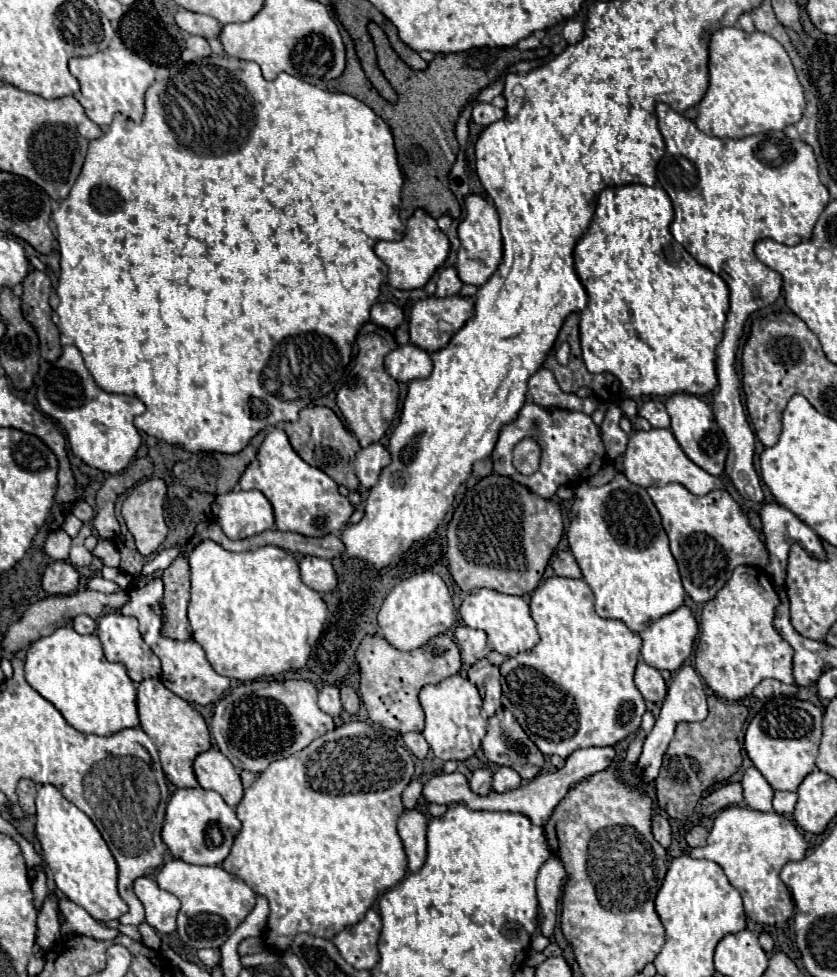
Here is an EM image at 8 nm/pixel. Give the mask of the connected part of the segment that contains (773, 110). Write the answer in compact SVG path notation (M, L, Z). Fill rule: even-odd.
M736 26L720 28L710 38L710 86L702 102L698 104L698 118L696 126L716 138L746 138L760 132L772 132L772 130L784 130L788 124L796 124L804 110L804 90L798 82L796 70L792 66L792 60L788 58L786 50L772 40L772 36L764 32L744 32Z

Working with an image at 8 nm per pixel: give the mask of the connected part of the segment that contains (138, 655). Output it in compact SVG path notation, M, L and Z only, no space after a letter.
M120 612L116 614L106 614L98 620L98 630L96 630L100 642L102 642L102 648L104 648L104 654L110 662L120 662L126 666L128 670L128 676L132 678L132 682L142 682L144 678L154 678L154 676L160 676L160 660L158 656L150 650L150 646L142 640L140 636L140 630L138 630L138 620L132 618L132 616L122 616Z

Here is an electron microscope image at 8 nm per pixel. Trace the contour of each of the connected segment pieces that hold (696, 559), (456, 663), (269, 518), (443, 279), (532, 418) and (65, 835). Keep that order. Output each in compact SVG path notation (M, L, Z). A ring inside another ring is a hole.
M666 484L650 486L648 494L662 516L662 526L670 538L670 550L678 562L682 584L696 604L712 600L736 566L750 564L765 568L768 564L769 555L760 540L760 532L750 526L748 514L728 490L722 488L706 496L694 496L682 484Z
M370 634L360 642L356 658L360 668L360 698L370 720L384 730L400 734L424 730L424 710L418 702L418 692L428 684L438 684L444 678L458 674L462 666L458 644L446 634L438 634L428 640L428 644L410 652L392 648L380 634Z
M232 490L216 496L216 522L230 540L244 540L274 528L274 510L260 490Z
M446 268L444 272L440 272L440 278L438 278L436 284L438 284L436 292L434 292L436 298L456 296L460 292L460 288L462 288L462 282L460 282L460 278L458 278L454 268Z
M526 402L516 422L504 426L504 430L500 432L492 458L494 458L494 472L514 478L516 482L524 484L542 498L552 498L552 494L556 494L560 484L578 482L582 478L580 474L584 474L584 468L586 468L586 480L594 476L604 464L604 446L600 438L600 428L592 422L588 414L568 410L546 410L534 402ZM524 438L536 438L542 446L542 462L538 472L534 472L532 476L522 476L512 464L512 448Z
M44 784L36 796L36 834L42 846L42 856L46 866L54 874L56 886L78 906L82 906L92 918L108 922L116 920L128 912L126 902L120 898L116 882L118 882L118 866L116 860L104 842L102 834L94 826L94 822L78 810L72 802L68 802L62 792Z

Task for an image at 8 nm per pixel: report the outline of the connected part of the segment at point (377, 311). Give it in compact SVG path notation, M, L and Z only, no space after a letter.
M392 302L374 304L370 310L370 320L374 324L380 324L382 328L388 328L390 332L394 332L404 322L404 312L398 306L394 306Z

